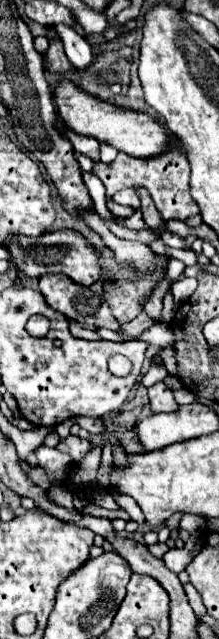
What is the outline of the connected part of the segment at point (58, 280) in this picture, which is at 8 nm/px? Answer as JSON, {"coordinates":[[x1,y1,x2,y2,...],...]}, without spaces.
{"coordinates":[[45,274,39,278,39,290,45,296,47,304,65,314,67,318,93,324,93,328,111,328,119,330,121,326,113,318,107,302,93,290,75,284,65,274]]}

